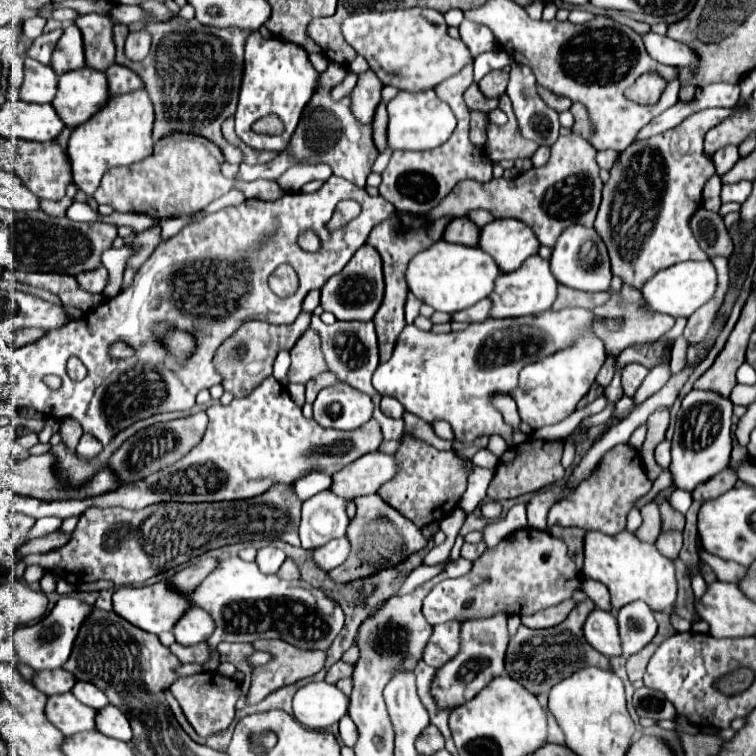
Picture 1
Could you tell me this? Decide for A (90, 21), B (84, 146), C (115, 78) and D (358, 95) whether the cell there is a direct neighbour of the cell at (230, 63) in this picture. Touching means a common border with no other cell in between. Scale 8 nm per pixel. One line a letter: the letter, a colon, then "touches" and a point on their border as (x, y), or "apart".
A: touches (114, 44)
B: touches (154, 113)
C: touches (133, 72)
D: apart

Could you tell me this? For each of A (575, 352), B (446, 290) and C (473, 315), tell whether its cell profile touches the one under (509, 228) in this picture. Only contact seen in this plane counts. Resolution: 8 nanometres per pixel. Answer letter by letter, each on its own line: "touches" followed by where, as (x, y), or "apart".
A: apart
B: touches (491, 256)
C: apart

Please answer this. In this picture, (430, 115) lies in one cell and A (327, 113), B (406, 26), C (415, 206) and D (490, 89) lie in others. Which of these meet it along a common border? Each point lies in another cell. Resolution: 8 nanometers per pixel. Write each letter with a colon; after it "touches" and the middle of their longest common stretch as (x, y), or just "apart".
A: touches (375, 161)
B: touches (416, 91)
C: touches (433, 147)
D: apart

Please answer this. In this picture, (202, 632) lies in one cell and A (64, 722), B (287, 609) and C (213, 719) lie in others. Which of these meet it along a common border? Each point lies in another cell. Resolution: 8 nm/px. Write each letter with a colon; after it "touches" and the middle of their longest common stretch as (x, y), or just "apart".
A: apart
B: touches (210, 617)
C: apart

